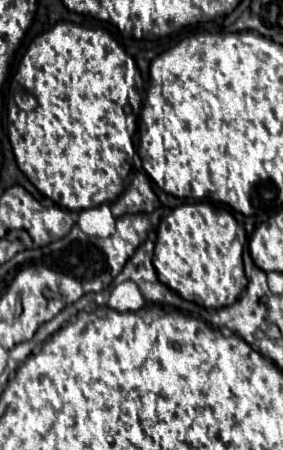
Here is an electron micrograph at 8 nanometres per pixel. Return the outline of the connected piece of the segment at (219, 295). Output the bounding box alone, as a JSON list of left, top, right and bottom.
[153,201,247,309]

